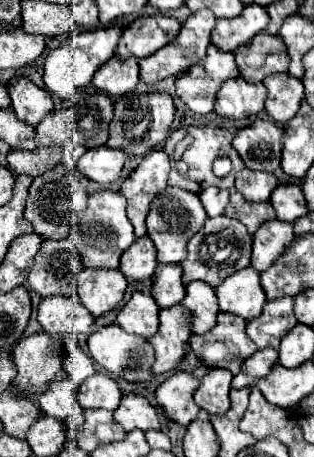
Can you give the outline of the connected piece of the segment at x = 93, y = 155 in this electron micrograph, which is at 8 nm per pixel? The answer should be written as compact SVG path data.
M99 146L99 148L91 148L83 154L83 158L79 162L79 170L93 182L111 184L119 178L123 164L125 164L123 150Z

